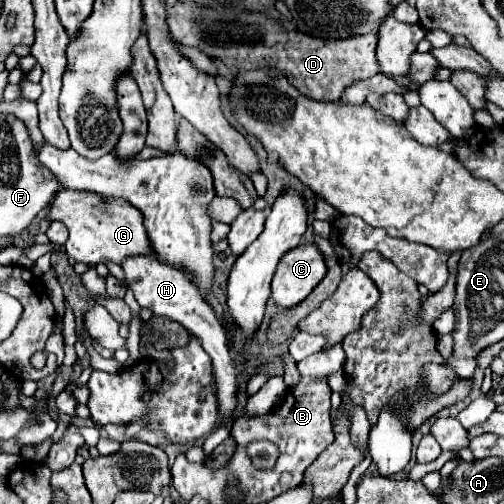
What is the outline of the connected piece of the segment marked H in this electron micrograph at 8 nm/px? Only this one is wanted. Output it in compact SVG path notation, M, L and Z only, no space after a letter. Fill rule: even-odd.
M148 255L128 257L122 263L122 269L126 273L126 281L132 287L140 307L148 307L154 311L154 315L164 315L164 317L170 317L170 319L182 323L192 335L196 335L202 341L204 351L210 355L210 359L214 363L222 419L224 419L224 423L230 423L232 421L230 415L236 407L236 379L238 379L240 371L236 369L236 365L230 357L230 347L226 343L224 327L216 319L212 307L200 297L198 289L192 285L192 281L186 277L184 271L180 271L178 267L168 265L168 263L160 263L156 257L148 257Z

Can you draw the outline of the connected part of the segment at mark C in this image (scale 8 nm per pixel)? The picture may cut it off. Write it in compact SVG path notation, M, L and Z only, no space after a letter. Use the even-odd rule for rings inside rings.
M302 243L280 259L272 279L272 299L278 307L290 309L306 299L324 275L326 263L320 249L314 243Z

